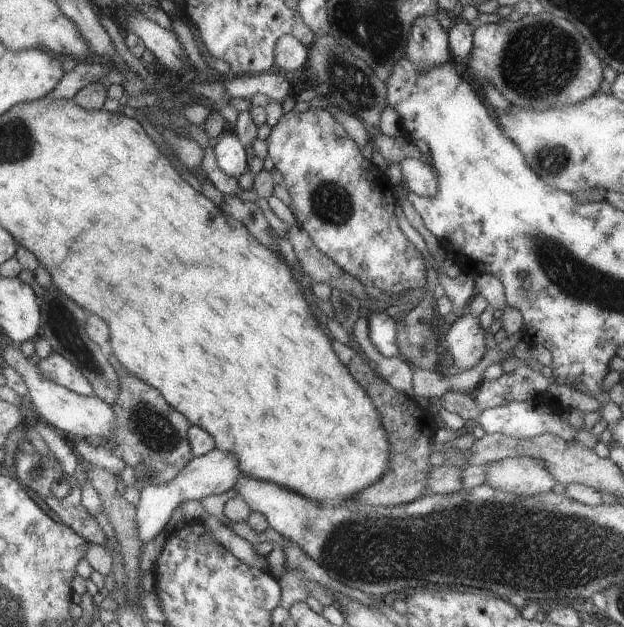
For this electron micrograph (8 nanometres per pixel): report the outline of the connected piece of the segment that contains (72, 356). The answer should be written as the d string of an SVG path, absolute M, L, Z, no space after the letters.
M50 284L43 291L38 300L40 310L38 335L48 342L53 352L68 360L88 380L94 390L94 396L111 406L119 392L118 377L108 363L107 356L102 354L100 348L84 332L84 320L90 312L80 308L62 292L58 292L54 284Z

